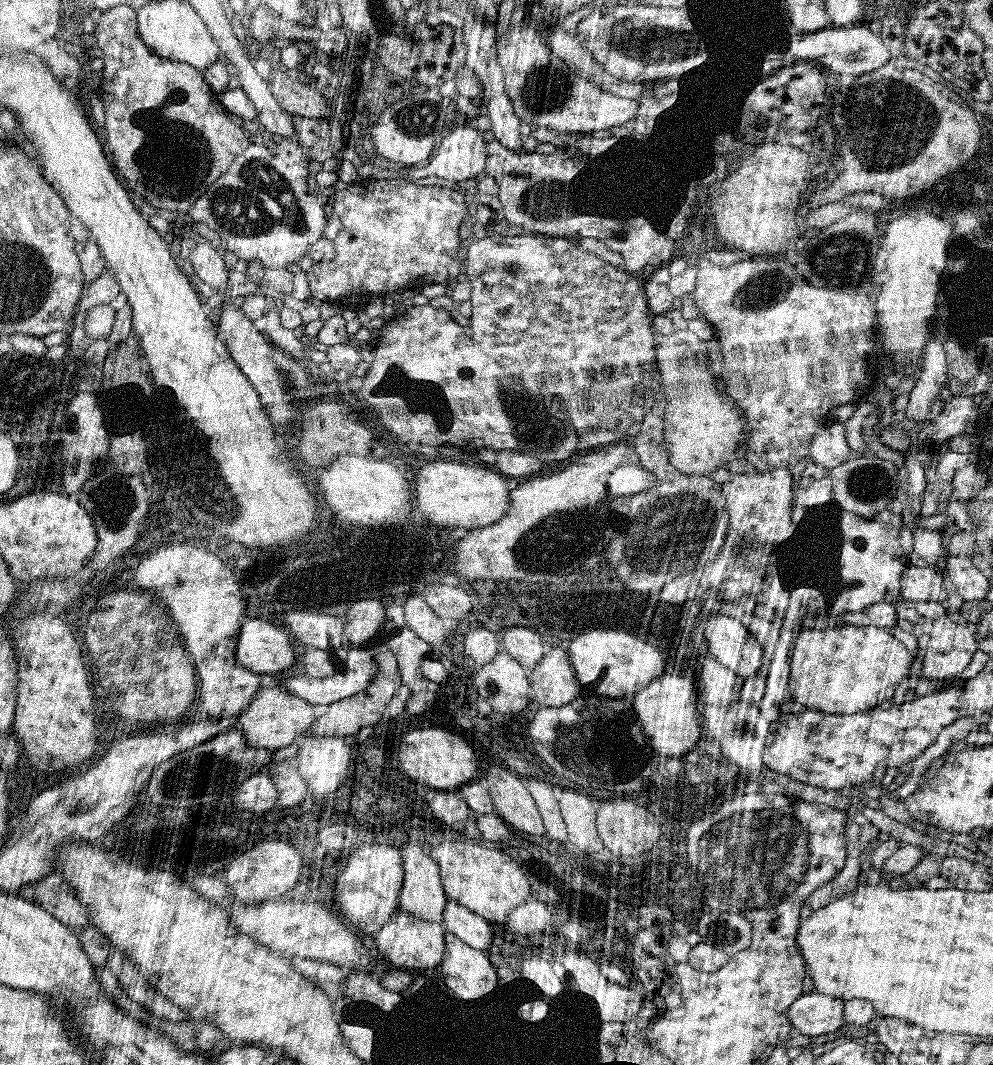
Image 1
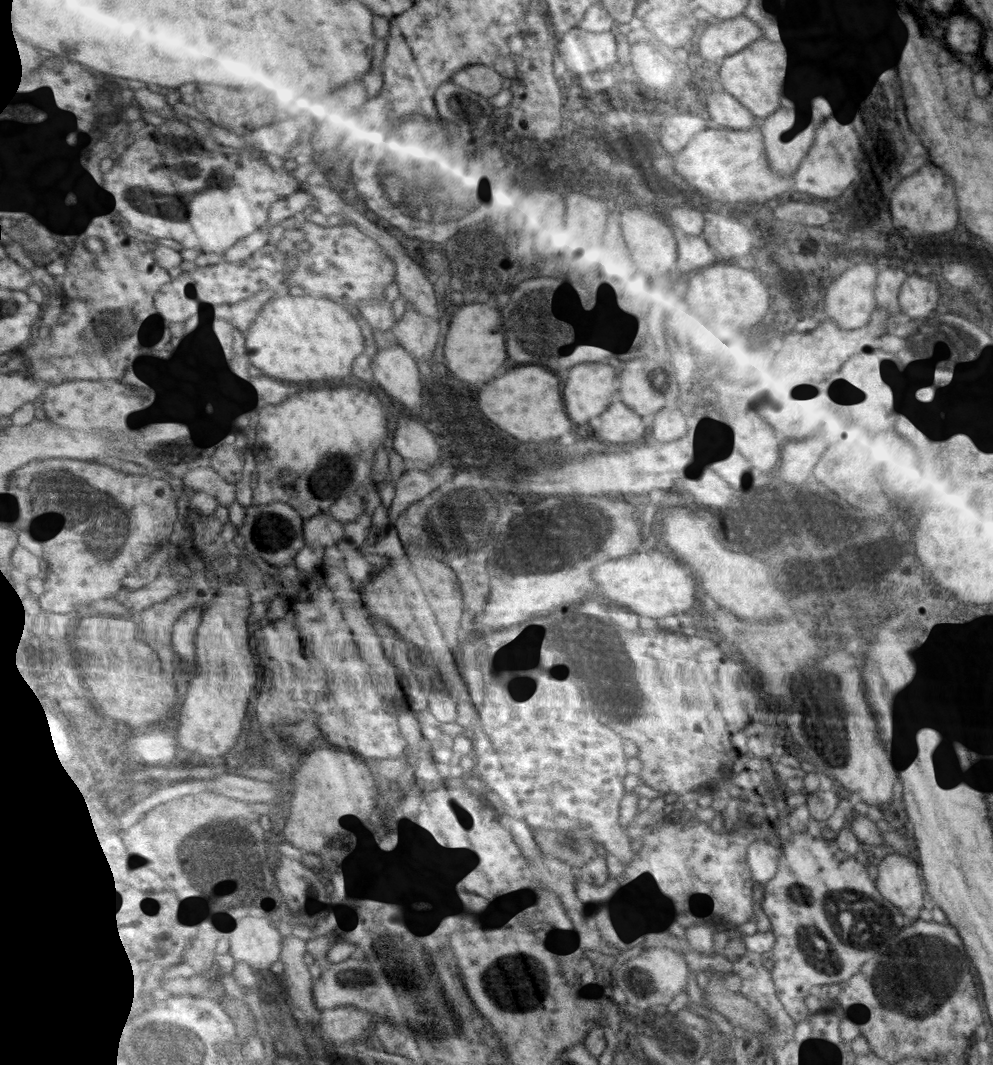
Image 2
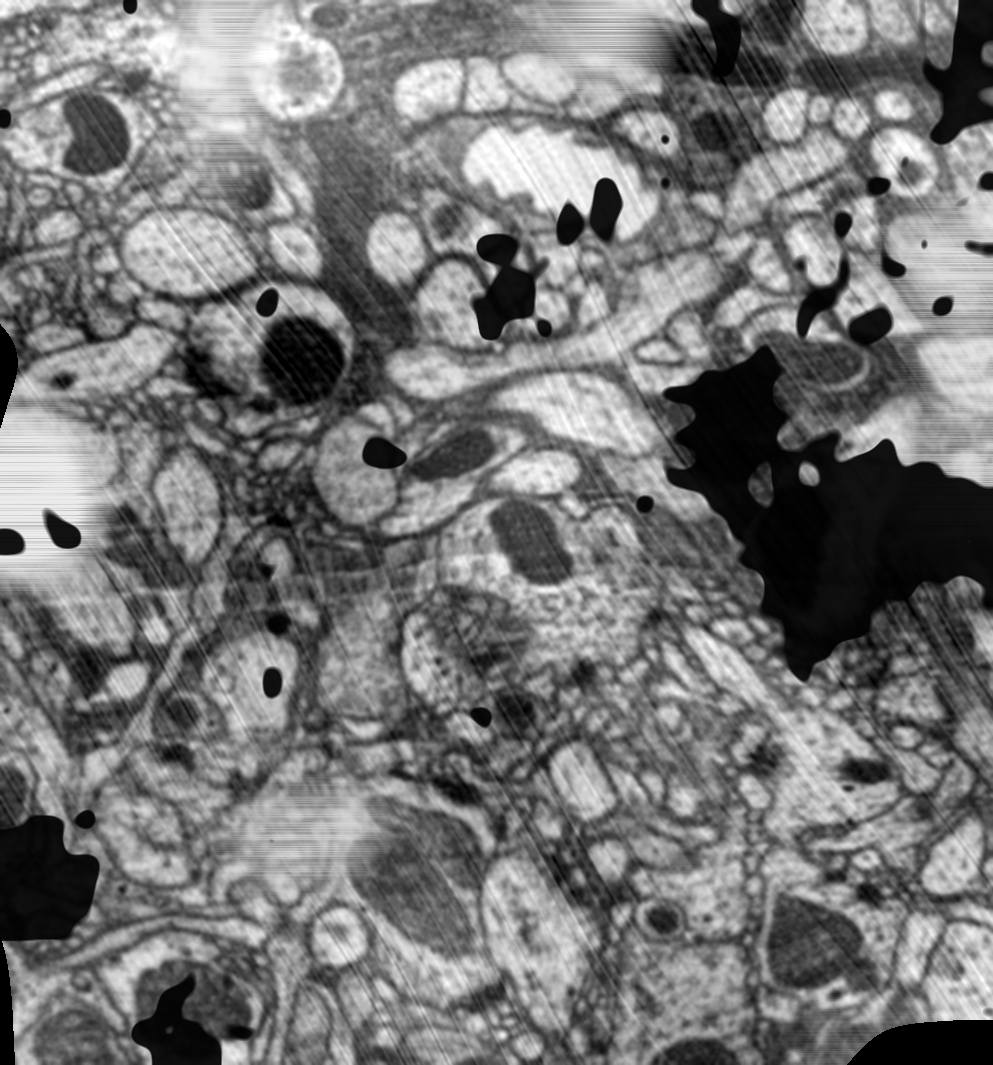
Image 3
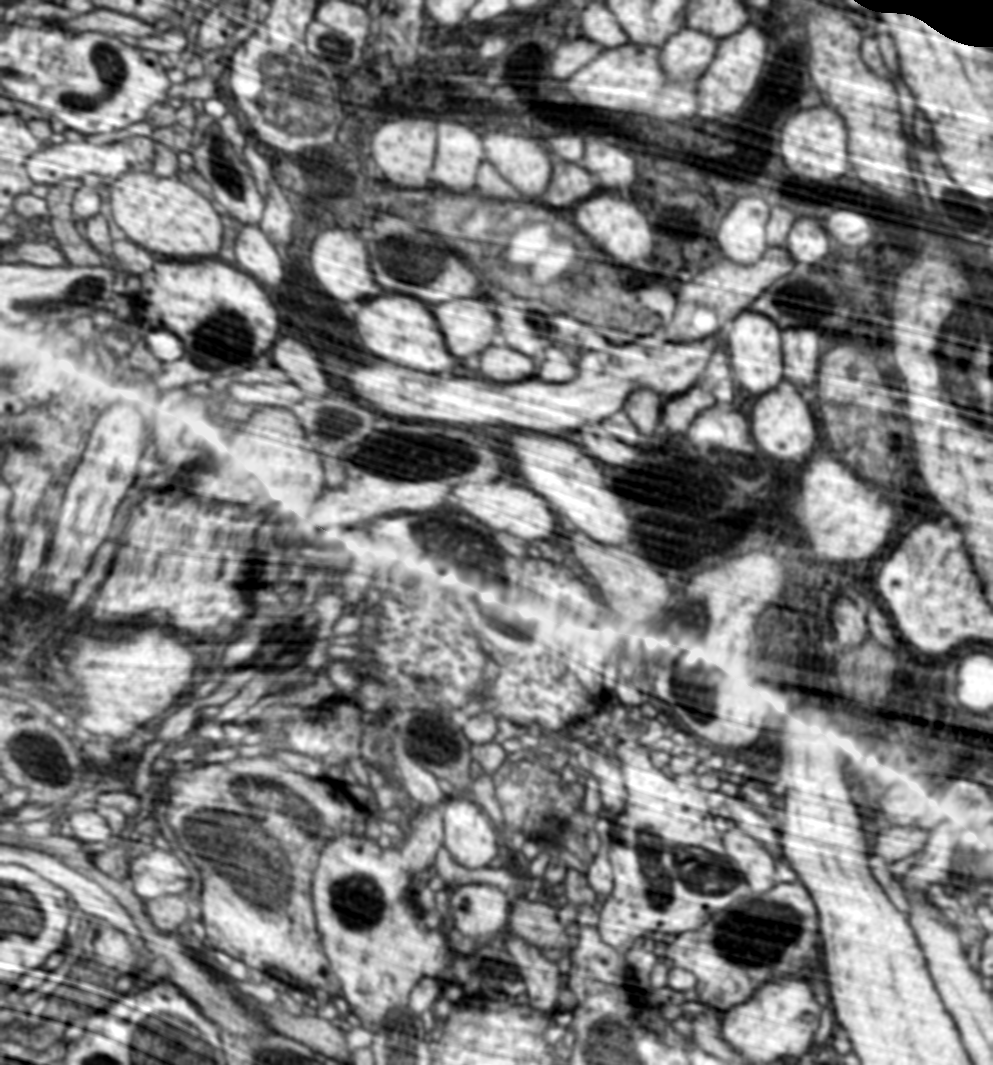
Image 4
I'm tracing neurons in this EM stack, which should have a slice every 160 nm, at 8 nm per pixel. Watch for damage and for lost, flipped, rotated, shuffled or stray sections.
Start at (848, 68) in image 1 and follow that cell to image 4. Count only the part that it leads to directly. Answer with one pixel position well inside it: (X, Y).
(91, 827)

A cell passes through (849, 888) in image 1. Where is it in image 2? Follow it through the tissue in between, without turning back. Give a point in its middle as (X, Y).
(348, 102)

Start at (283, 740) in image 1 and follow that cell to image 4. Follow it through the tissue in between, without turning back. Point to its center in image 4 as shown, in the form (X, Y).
(755, 348)

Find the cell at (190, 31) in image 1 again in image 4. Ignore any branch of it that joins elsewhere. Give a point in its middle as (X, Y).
(777, 1022)

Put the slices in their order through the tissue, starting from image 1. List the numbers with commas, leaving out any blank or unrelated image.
1, 2, 4, 3

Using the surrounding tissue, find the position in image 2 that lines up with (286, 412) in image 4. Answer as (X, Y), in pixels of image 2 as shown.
(412, 521)

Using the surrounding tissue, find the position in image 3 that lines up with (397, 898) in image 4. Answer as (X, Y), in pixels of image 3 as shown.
(544, 888)

